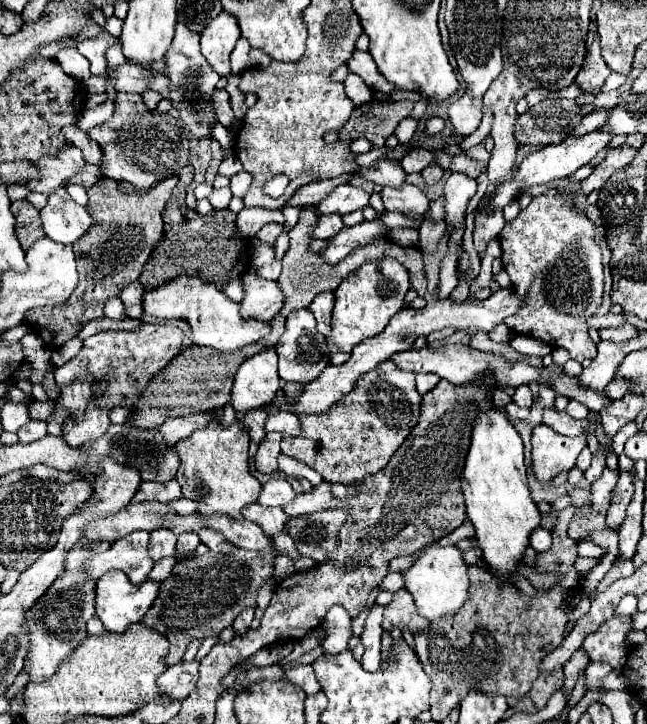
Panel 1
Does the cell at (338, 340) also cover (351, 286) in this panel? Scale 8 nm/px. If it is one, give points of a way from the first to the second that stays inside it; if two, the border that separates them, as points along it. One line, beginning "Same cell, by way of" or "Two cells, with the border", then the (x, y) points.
Same cell, by way of (338, 327), (349, 314)

